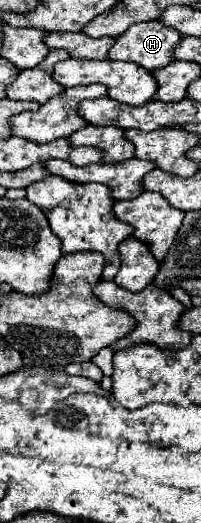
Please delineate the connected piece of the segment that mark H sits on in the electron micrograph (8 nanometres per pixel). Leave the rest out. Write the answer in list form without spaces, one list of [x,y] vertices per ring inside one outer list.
[[[158,19],[136,23],[126,33],[116,37],[114,47],[110,49],[108,59],[132,61],[156,71],[174,61],[174,49],[178,47],[182,35],[160,23]]]

